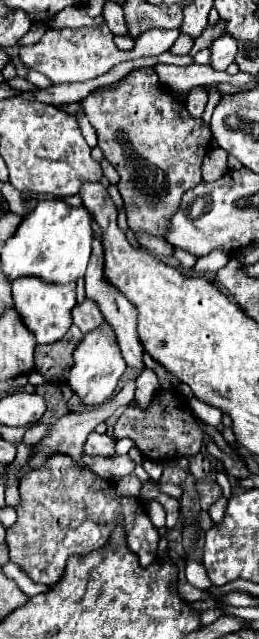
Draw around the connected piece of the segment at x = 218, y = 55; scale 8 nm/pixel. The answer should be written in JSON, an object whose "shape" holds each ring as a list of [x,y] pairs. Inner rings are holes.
{"shape":[[[225,34],[225,36],[217,38],[209,50],[211,50],[211,66],[215,70],[227,70],[227,66],[233,62],[233,58],[237,54],[237,40],[229,38],[229,34]]]}

